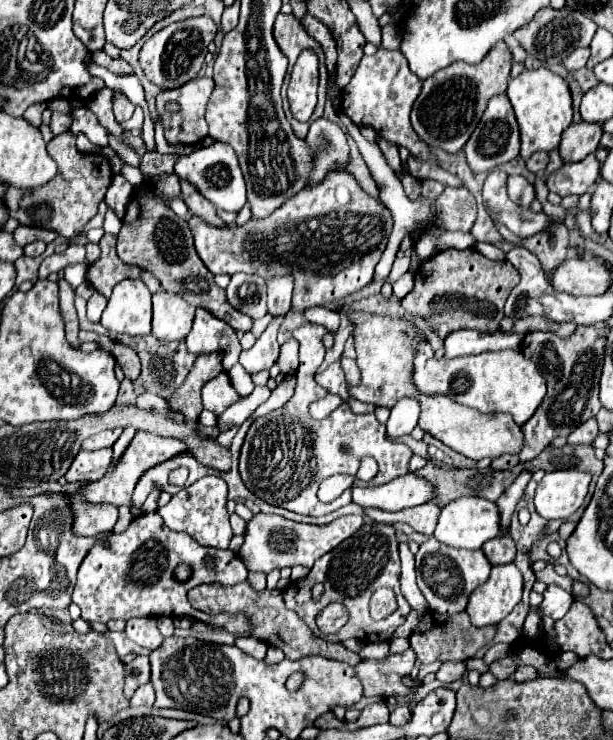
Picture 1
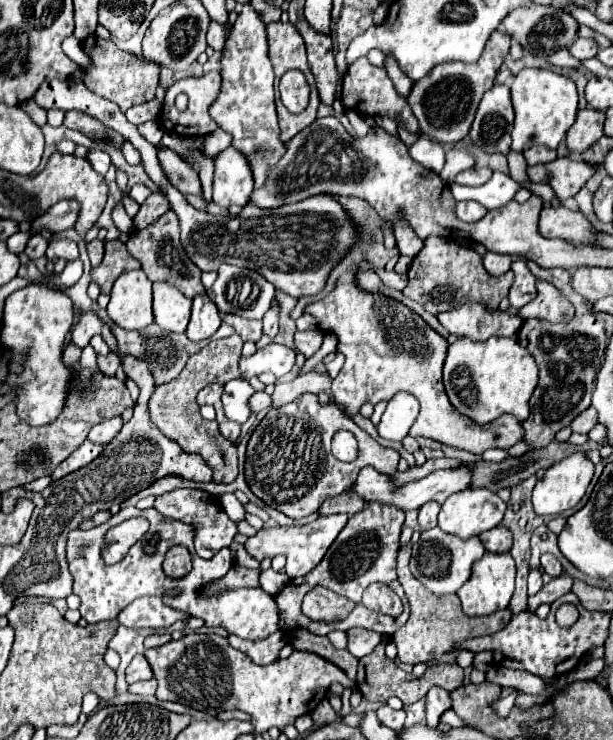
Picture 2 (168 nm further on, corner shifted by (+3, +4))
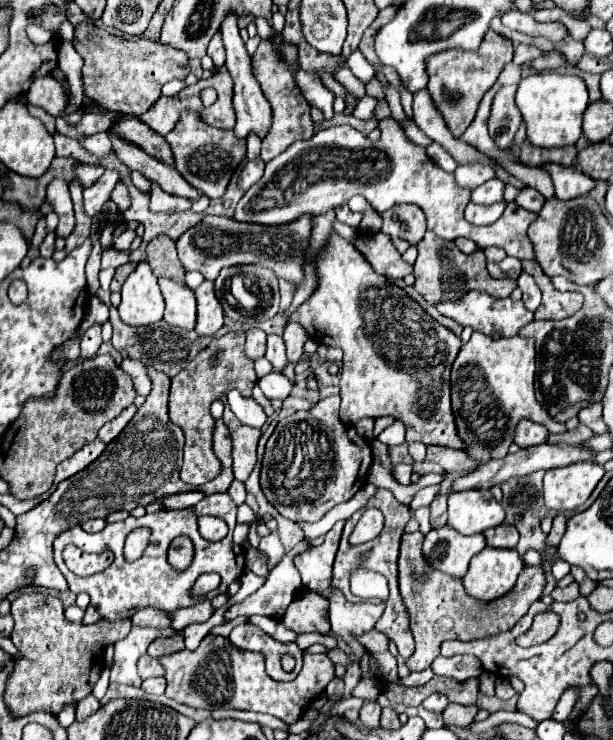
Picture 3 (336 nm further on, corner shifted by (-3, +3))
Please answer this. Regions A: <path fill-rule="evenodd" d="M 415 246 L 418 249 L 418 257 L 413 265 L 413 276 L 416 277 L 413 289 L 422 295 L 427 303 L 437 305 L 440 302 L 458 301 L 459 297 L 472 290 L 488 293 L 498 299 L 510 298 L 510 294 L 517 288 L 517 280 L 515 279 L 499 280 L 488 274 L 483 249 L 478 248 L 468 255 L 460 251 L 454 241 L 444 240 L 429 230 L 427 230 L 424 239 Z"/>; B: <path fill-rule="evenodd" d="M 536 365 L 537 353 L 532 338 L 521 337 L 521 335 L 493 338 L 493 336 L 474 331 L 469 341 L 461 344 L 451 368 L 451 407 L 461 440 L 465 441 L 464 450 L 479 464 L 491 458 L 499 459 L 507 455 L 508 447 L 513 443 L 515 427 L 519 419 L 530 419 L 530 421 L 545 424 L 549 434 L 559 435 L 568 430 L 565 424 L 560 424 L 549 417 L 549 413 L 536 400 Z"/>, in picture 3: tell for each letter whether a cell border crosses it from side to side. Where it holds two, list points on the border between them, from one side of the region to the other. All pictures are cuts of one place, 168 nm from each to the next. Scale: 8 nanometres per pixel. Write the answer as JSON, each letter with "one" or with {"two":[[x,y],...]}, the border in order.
{"A":"one","B":"one"}

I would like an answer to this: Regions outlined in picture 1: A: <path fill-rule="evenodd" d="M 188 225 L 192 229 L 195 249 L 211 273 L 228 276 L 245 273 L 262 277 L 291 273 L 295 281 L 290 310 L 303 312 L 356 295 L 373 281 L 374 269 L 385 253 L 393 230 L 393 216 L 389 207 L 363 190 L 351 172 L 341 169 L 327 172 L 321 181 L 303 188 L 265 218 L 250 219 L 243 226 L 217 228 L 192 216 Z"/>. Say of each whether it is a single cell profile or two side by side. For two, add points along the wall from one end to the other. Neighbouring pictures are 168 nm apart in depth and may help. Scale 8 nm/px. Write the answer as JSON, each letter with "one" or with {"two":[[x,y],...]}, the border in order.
{"A":"one"}

